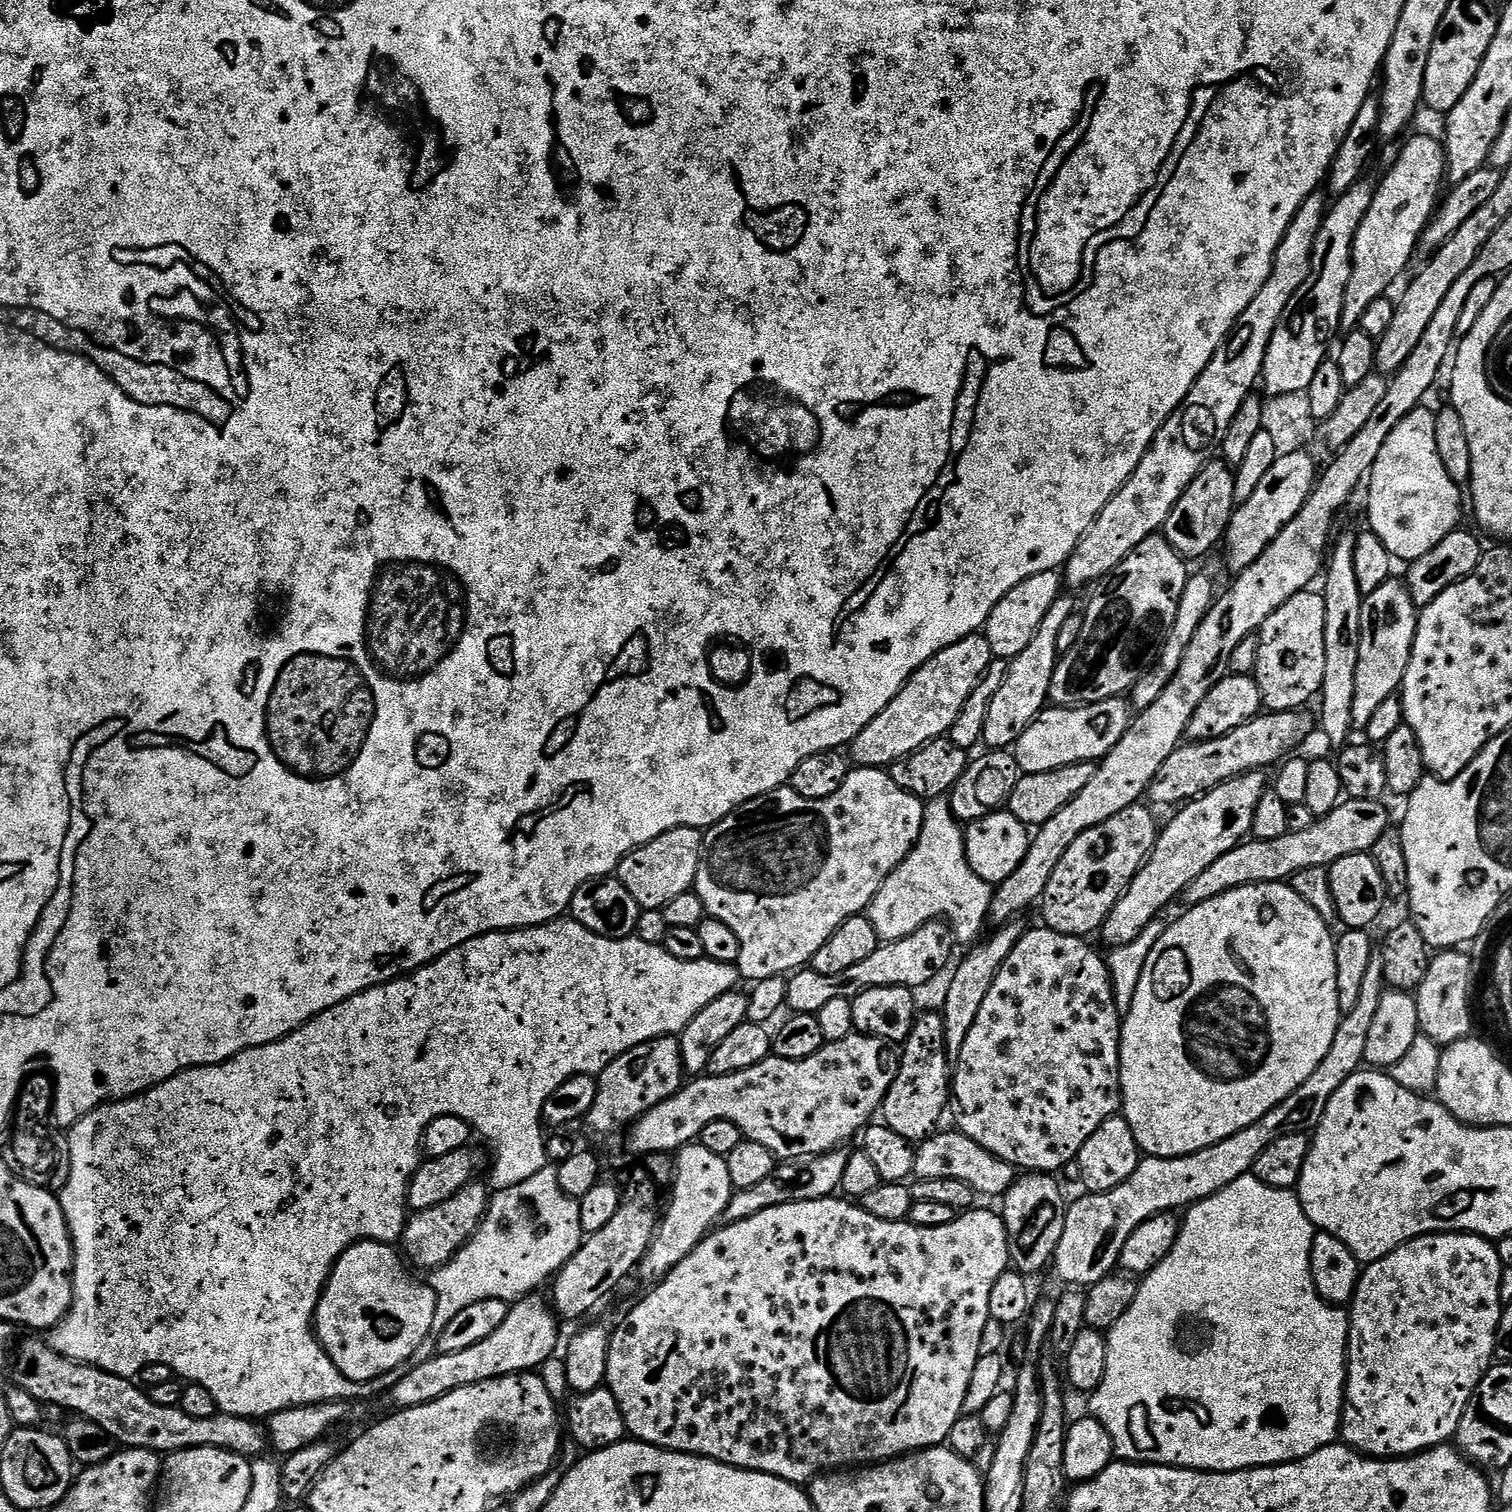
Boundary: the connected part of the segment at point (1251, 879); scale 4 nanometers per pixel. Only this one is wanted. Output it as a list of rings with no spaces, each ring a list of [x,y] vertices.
[[[1345,799],[1330,814],[1319,817],[1306,830],[1288,832],[1282,838],[1273,840],[1249,839],[1232,848],[1222,858],[1210,862],[1194,882],[1184,889],[1182,897],[1185,905],[1201,904],[1210,898],[1218,898],[1235,888],[1247,884],[1274,884],[1288,882],[1298,870],[1307,868],[1328,868],[1338,858],[1346,858],[1355,852],[1371,853],[1374,842],[1390,826],[1385,805],[1378,800]]]

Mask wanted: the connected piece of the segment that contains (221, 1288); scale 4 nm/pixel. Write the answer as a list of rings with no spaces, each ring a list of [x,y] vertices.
[[[571,918],[551,920],[548,924],[539,924],[537,928],[487,932],[481,936],[476,936],[473,940],[467,940],[462,946],[442,954],[432,961],[431,964],[425,964],[424,967],[416,969],[415,972],[401,975],[386,984],[378,984],[374,988],[367,988],[366,991],[359,992],[357,996],[351,996],[350,999],[344,1000],[338,1006],[318,1014],[312,1020],[307,1020],[298,1031],[292,1032],[288,1036],[283,1036],[280,1040],[263,1044],[257,1048],[247,1048],[245,1052],[240,1052],[234,1058],[224,1060],[221,1064],[207,1064],[201,1068],[187,1068],[185,1072],[180,1072],[166,1082],[154,1085],[153,1088],[149,1088],[147,1092],[142,1092],[138,1096],[129,1096],[126,1100],[113,1100],[107,1104],[101,1104],[100,1107],[95,1108],[90,1114],[83,1116],[67,1133],[68,1181],[65,1182],[64,1189],[58,1192],[58,1199],[68,1223],[68,1235],[72,1237],[72,1304],[68,1308],[68,1313],[60,1319],[59,1324],[47,1333],[46,1339],[48,1343],[52,1345],[52,1349],[55,1352],[62,1354],[66,1358],[76,1360],[80,1364],[89,1364],[95,1368],[101,1368],[110,1374],[118,1374],[129,1378],[139,1377],[140,1371],[147,1364],[162,1362],[162,1366],[170,1366],[172,1373],[179,1377],[181,1381],[203,1386],[210,1393],[210,1398],[214,1398],[217,1409],[231,1416],[247,1416],[249,1418],[261,1418],[260,1416],[262,1416],[262,1418],[269,1418],[275,1412],[292,1407],[306,1407],[308,1404],[322,1404],[332,1401],[357,1402],[356,1400],[370,1399],[373,1385],[371,1383],[359,1384],[353,1380],[346,1379],[338,1370],[338,1366],[334,1366],[334,1362],[326,1354],[326,1350],[320,1345],[319,1340],[316,1339],[314,1331],[316,1307],[320,1301],[320,1295],[324,1292],[324,1287],[328,1284],[332,1268],[336,1265],[336,1259],[351,1244],[358,1244],[362,1240],[377,1240],[380,1244],[387,1244],[395,1241],[395,1236],[397,1239],[403,1233],[406,1223],[406,1209],[408,1208],[408,1184],[422,1163],[422,1145],[426,1126],[430,1126],[430,1122],[434,1122],[434,1118],[439,1116],[457,1116],[462,1118],[467,1124],[471,1124],[479,1135],[481,1132],[496,1147],[497,1162],[502,1167],[508,1168],[507,1186],[518,1186],[518,1182],[526,1182],[526,1178],[534,1178],[534,1174],[538,1174],[538,1170],[549,1167],[550,1161],[544,1145],[545,1137],[543,1135],[540,1136],[542,1113],[546,1098],[550,1098],[550,1094],[554,1094],[554,1090],[558,1090],[558,1086],[562,1086],[562,1082],[566,1082],[572,1076],[599,1077],[600,1072],[606,1070],[606,1066],[610,1062],[614,1062],[614,1058],[626,1054],[626,1050],[630,1050],[642,1042],[650,1042],[654,1038],[676,1036],[683,1032],[684,1028],[699,1012],[706,1010],[706,1006],[710,1006],[710,1002],[714,1002],[722,994],[733,991],[739,985],[736,983],[741,983],[741,980],[740,970],[736,964],[723,964],[707,958],[698,962],[678,962],[678,958],[674,958],[671,954],[666,954],[666,950],[661,945],[642,942],[635,938],[627,940],[602,938],[598,934],[586,930],[586,926],[582,926]]]

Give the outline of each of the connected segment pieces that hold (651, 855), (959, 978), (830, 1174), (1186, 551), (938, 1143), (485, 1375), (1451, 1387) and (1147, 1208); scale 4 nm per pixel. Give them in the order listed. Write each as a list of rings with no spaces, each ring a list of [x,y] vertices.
[[[675,828],[625,854],[614,875],[622,882],[622,886],[626,886],[626,890],[630,890],[630,895],[641,910],[662,910],[671,900],[678,898],[678,894],[693,891],[703,849],[704,832],[701,829]]]
[[[1009,922],[995,929],[989,940],[981,939],[979,943],[971,949],[972,953],[961,962],[956,968],[956,973],[952,976],[952,981],[948,984],[948,989],[944,992],[944,1041],[948,1051],[949,1061],[954,1062],[962,1054],[962,1042],[966,1042],[966,1034],[970,1034],[970,1026],[974,1026],[974,1018],[978,1018],[978,1010],[982,1010],[982,1001],[986,999],[986,994],[990,994],[990,986],[1006,958],[1014,950],[1014,946],[1026,931],[1025,925]]]
[[[844,1150],[824,1152],[820,1156],[810,1156],[795,1161],[796,1181],[784,1185],[780,1178],[773,1178],[766,1182],[758,1182],[758,1186],[742,1188],[732,1193],[732,1201],[726,1206],[723,1214],[725,1221],[737,1224],[749,1220],[754,1214],[762,1210],[770,1210],[774,1206],[791,1204],[793,1200],[823,1200],[831,1197],[839,1189],[842,1174],[846,1174],[846,1162],[849,1153]]]
[[[1216,458],[1205,464],[1203,470],[1194,478],[1194,482],[1186,486],[1182,498],[1178,498],[1162,529],[1162,535],[1181,556],[1204,556],[1216,543],[1219,545],[1225,539],[1225,530],[1238,507],[1234,498],[1235,481],[1235,471],[1225,464],[1223,459]]]
[[[959,1130],[952,1132],[937,1131],[927,1140],[919,1141],[914,1158],[914,1176],[916,1180],[929,1180],[930,1178],[958,1178],[958,1182],[966,1182],[981,1197],[1003,1197],[1005,1192],[1018,1178],[1018,1172],[1013,1165],[1002,1158],[990,1154],[978,1142],[974,1142],[966,1133]]]
[[[529,1294],[515,1301],[498,1330],[494,1330],[494,1334],[490,1334],[488,1338],[482,1338],[482,1342],[470,1346],[470,1350],[458,1350],[458,1354],[449,1356],[432,1354],[429,1360],[422,1361],[417,1368],[409,1367],[403,1373],[405,1376],[392,1388],[395,1407],[403,1410],[422,1406],[445,1396],[447,1392],[465,1388],[468,1384],[486,1382],[499,1376],[528,1374],[539,1369],[557,1351],[556,1339],[560,1332],[556,1329],[558,1317],[549,1301],[536,1295],[540,1294]]]
[[[1433,1232],[1430,1236],[1419,1236],[1409,1240],[1404,1248],[1396,1248],[1386,1258],[1376,1260],[1361,1271],[1360,1281],[1350,1305],[1348,1325],[1348,1383],[1344,1386],[1344,1415],[1340,1417],[1340,1436],[1349,1448],[1356,1449],[1373,1458],[1395,1458],[1415,1456],[1428,1448],[1447,1444],[1462,1422],[1462,1414],[1482,1378],[1494,1363],[1496,1354],[1496,1331],[1500,1321],[1500,1279],[1504,1273],[1496,1246],[1483,1236],[1473,1236],[1466,1232]]]
[[[1373,954],[1370,966],[1366,969],[1366,978],[1362,982],[1362,991],[1358,993],[1358,1003],[1354,1010],[1343,1013],[1340,1025],[1334,1034],[1334,1046],[1330,1046],[1326,1058],[1318,1062],[1318,1070],[1294,1090],[1274,1110],[1270,1110],[1258,1122],[1254,1122],[1246,1130],[1238,1130],[1230,1138],[1210,1146],[1206,1150],[1198,1150],[1189,1156],[1174,1158],[1158,1158],[1144,1156],[1140,1165],[1118,1186],[1109,1192],[1084,1194],[1081,1200],[1067,1205],[1064,1214],[1062,1242],[1058,1242],[1058,1250],[1050,1265],[1050,1272],[1056,1275],[1060,1284],[1073,1284],[1073,1289],[1087,1290],[1093,1284],[1102,1282],[1113,1275],[1119,1265],[1122,1246],[1126,1246],[1126,1238],[1134,1234],[1142,1222],[1161,1214],[1171,1213],[1172,1208],[1187,1210],[1200,1200],[1214,1195],[1218,1190],[1230,1186],[1238,1178],[1249,1175],[1254,1162],[1278,1138],[1295,1132],[1311,1133],[1320,1125],[1322,1114],[1326,1114],[1326,1106],[1330,1106],[1330,1098],[1356,1072],[1361,1071],[1366,1054],[1366,1038],[1370,1034],[1370,1025],[1374,1023],[1374,1013],[1378,1010],[1378,1002],[1382,1002],[1386,985],[1382,974],[1382,958]]]

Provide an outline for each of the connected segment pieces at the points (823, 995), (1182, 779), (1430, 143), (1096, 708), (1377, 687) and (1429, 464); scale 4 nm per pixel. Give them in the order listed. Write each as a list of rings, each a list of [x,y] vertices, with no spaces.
[[[944,922],[924,924],[920,929],[914,930],[912,936],[904,937],[892,943],[881,943],[866,958],[866,962],[858,962],[858,966],[850,966],[841,976],[820,976],[811,970],[797,970],[787,977],[786,998],[784,1003],[787,1011],[792,1014],[801,1012],[820,1012],[826,1002],[839,996],[855,998],[866,988],[885,988],[898,986],[919,990],[923,984],[928,984],[948,964],[952,956],[954,937],[951,927]]]
[[[1308,710],[1295,712],[1268,712],[1248,720],[1242,726],[1235,728],[1230,734],[1213,740],[1188,742],[1174,750],[1166,762],[1162,762],[1162,770],[1154,778],[1150,789],[1151,803],[1183,805],[1191,802],[1224,784],[1236,776],[1246,772],[1268,770],[1279,765],[1289,754],[1295,753],[1296,748],[1308,735],[1318,728],[1318,720]]]
[[[1416,136],[1407,140],[1403,141],[1404,149],[1397,154],[1392,169],[1381,178],[1380,185],[1375,185],[1370,210],[1366,210],[1366,218],[1362,218],[1362,226],[1358,226],[1352,251],[1350,286],[1346,286],[1342,306],[1341,329],[1355,329],[1370,302],[1385,295],[1388,287],[1403,274],[1412,255],[1417,255],[1420,235],[1427,228],[1441,199],[1446,184],[1443,143],[1432,136]]]
[[[1124,698],[1081,704],[1075,708],[1045,707],[1026,731],[1016,739],[1014,755],[1021,773],[1042,774],[1071,764],[1099,762],[1128,733],[1134,719],[1133,709]]]
[[[1399,579],[1386,581],[1378,590],[1367,593],[1362,602],[1362,643],[1358,646],[1358,675],[1354,678],[1352,726],[1367,729],[1370,717],[1386,698],[1401,691],[1416,637],[1418,606]]]
[[[1421,406],[1414,409],[1394,430],[1390,430],[1390,438],[1382,442],[1382,451],[1374,462],[1371,472],[1366,477],[1368,488],[1368,524],[1367,527],[1378,538],[1382,538],[1382,546],[1397,561],[1411,562],[1420,560],[1422,554],[1430,554],[1442,538],[1457,531],[1460,520],[1460,492],[1461,485],[1456,484],[1446,474],[1446,466],[1442,466],[1442,458],[1438,458],[1438,442],[1434,442],[1434,426],[1436,412]]]

